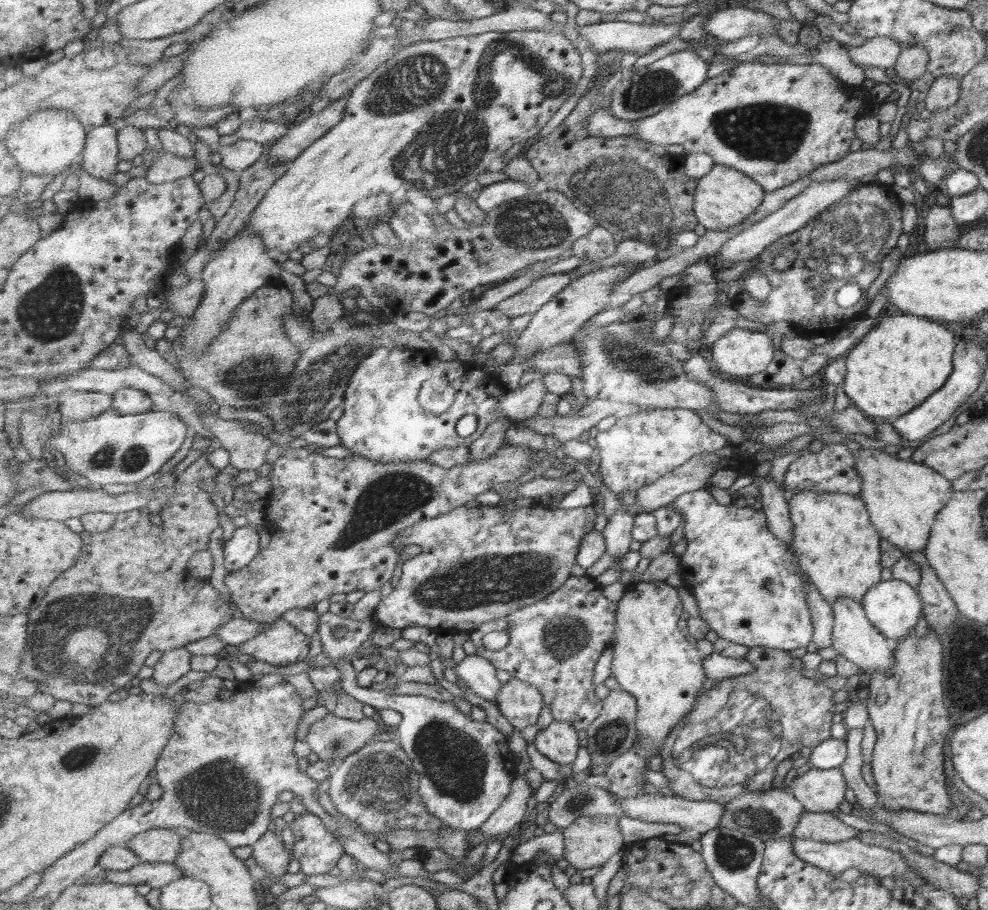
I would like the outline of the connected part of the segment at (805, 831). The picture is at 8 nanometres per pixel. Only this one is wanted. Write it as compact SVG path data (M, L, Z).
M804 811L798 816L793 827L792 836L800 839L811 839L817 842L836 843L847 840L858 833L843 820L831 813Z

